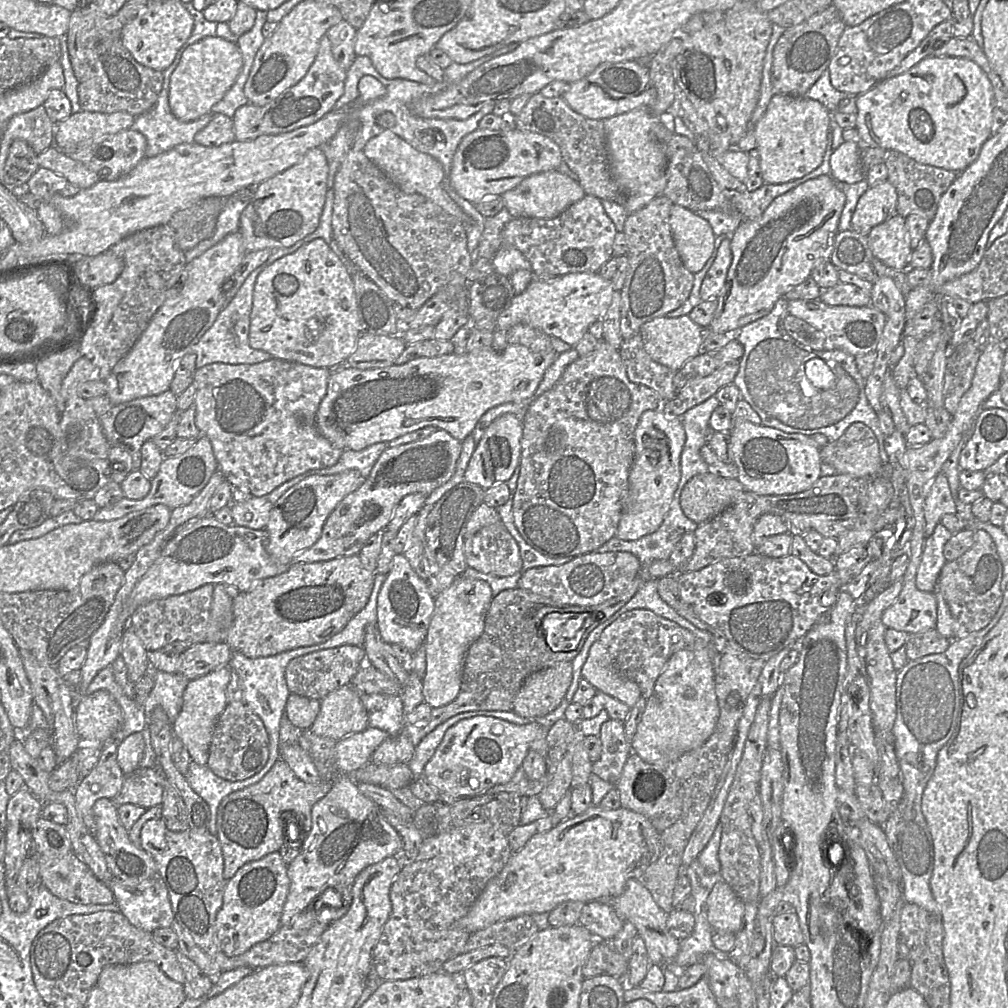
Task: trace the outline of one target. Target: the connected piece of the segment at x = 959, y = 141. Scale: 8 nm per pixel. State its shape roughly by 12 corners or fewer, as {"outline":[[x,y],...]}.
{"outline":[[929,56],[856,97],[860,143],[960,173],[992,135],[967,58]]}

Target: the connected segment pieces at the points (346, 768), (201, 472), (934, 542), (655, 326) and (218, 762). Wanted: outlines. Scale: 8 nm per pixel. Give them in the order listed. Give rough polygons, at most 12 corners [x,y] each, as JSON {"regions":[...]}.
{"regions":[[[368,727],[335,746],[338,771],[350,774],[371,761],[390,735]],[[201,435],[182,455],[164,458],[147,496],[99,509],[120,519],[157,504],[188,505],[218,470]],[[938,523],[925,538],[915,580],[934,593],[952,535]],[[662,316],[639,334],[654,361],[678,371],[701,353],[705,329]],[[243,702],[213,731],[207,766],[241,781],[269,758],[269,735]]]}

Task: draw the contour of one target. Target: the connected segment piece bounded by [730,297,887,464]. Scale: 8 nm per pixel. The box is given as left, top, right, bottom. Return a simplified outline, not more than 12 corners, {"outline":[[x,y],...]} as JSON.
{"outline":[[788,300],[730,335],[733,381],[763,425],[885,435],[855,356],[783,327]]}

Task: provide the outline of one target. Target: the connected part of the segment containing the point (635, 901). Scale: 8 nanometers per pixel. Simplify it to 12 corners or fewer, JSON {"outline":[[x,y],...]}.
{"outline":[[638,879],[606,902],[631,922],[652,964],[671,965],[680,941]]}

